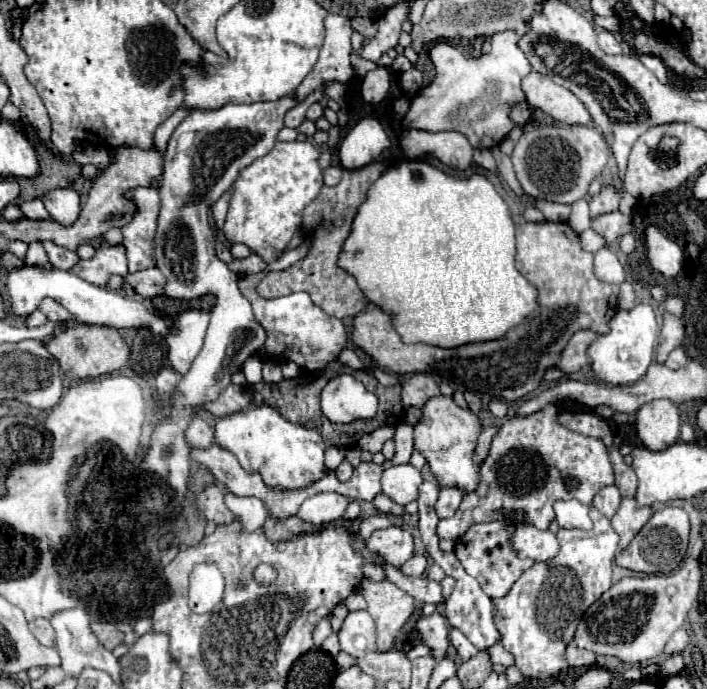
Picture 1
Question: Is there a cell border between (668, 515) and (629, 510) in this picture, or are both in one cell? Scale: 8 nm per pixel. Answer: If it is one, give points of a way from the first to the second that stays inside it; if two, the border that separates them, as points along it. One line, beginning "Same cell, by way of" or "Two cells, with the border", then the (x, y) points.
Two cells, with the border (618, 551), (623, 551), (627, 548), (633, 541), (633, 538), (641, 531), (641, 528), (651, 519), (651, 516), (656, 512), (657, 506)

